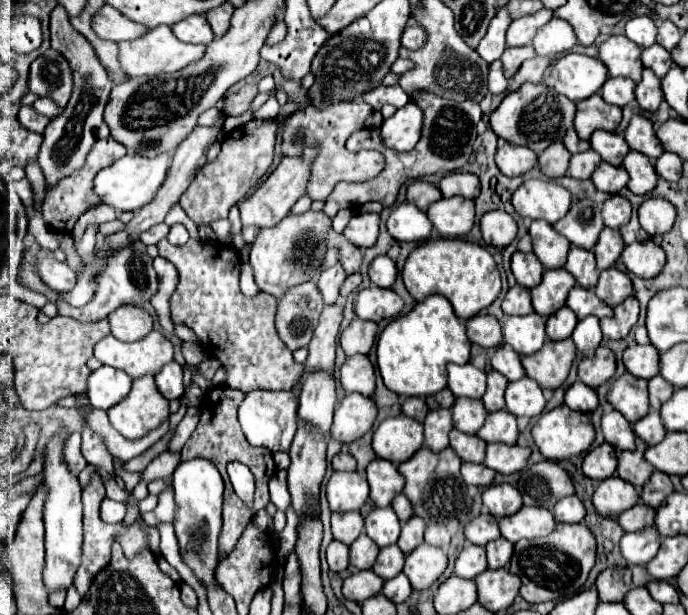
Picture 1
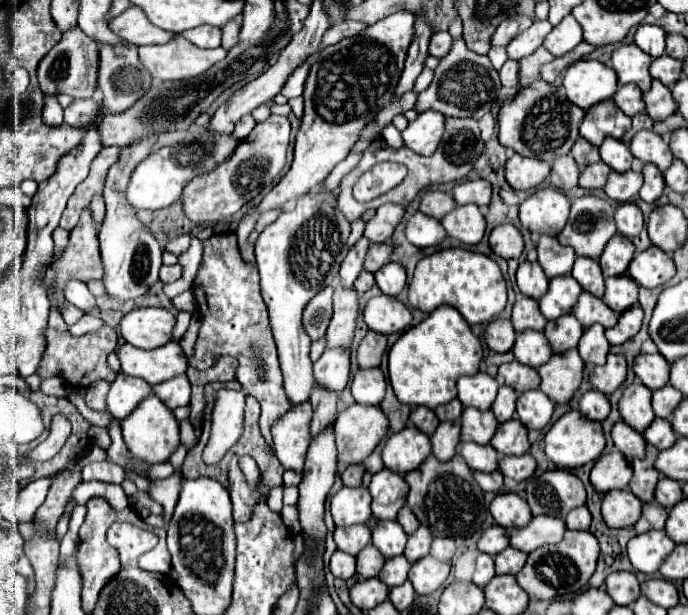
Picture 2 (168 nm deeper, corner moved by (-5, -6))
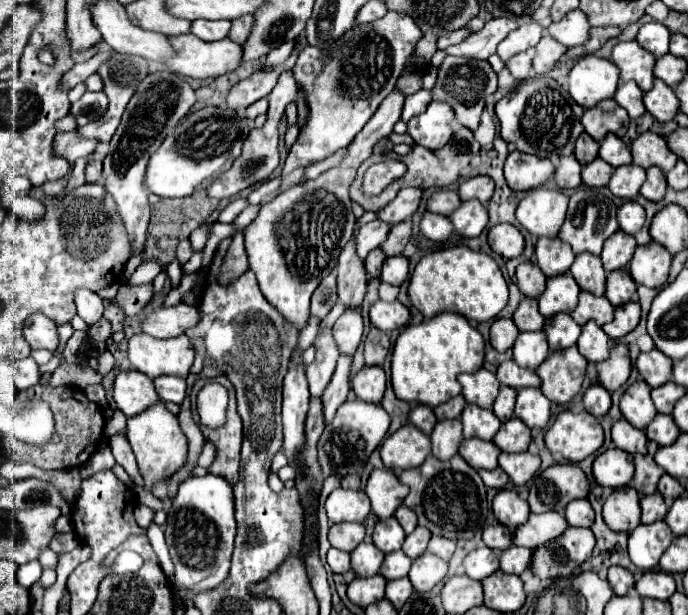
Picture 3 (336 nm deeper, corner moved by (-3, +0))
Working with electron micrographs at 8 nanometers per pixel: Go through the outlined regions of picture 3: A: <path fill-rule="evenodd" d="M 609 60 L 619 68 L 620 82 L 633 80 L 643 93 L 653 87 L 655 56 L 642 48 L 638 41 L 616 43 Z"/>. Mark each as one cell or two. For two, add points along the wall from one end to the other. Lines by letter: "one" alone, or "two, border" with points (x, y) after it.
A: one

